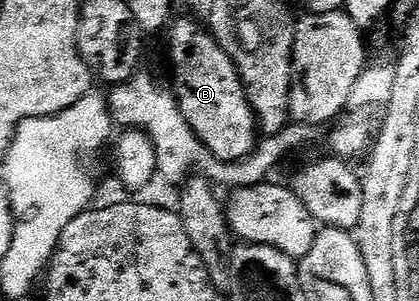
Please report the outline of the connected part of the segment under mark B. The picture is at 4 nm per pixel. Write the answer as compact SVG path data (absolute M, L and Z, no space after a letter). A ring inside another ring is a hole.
M175 18L169 33L170 59L174 62L172 87L188 125L220 161L248 157L259 146L260 128L236 65L203 24L201 27L190 19Z

